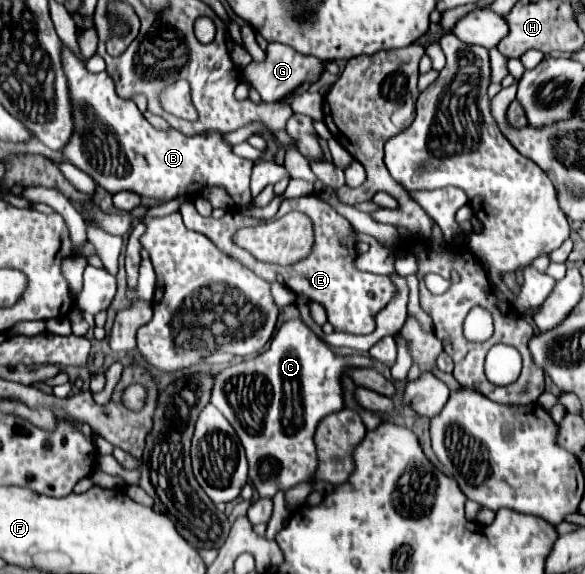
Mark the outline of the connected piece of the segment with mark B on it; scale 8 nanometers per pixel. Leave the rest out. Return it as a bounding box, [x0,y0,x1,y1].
[62,44,252,208]

